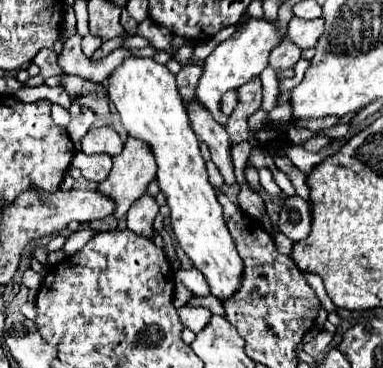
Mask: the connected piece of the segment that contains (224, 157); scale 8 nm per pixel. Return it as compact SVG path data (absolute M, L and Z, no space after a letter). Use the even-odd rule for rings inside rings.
M196 100L192 104L188 104L186 110L190 116L190 126L192 126L194 134L198 136L198 140L202 140L210 146L212 162L218 166L218 170L224 178L224 184L226 186L236 184L232 156L230 156L230 138L228 138L224 126L214 124L214 120L210 120L210 112L206 112L206 108L198 106Z

